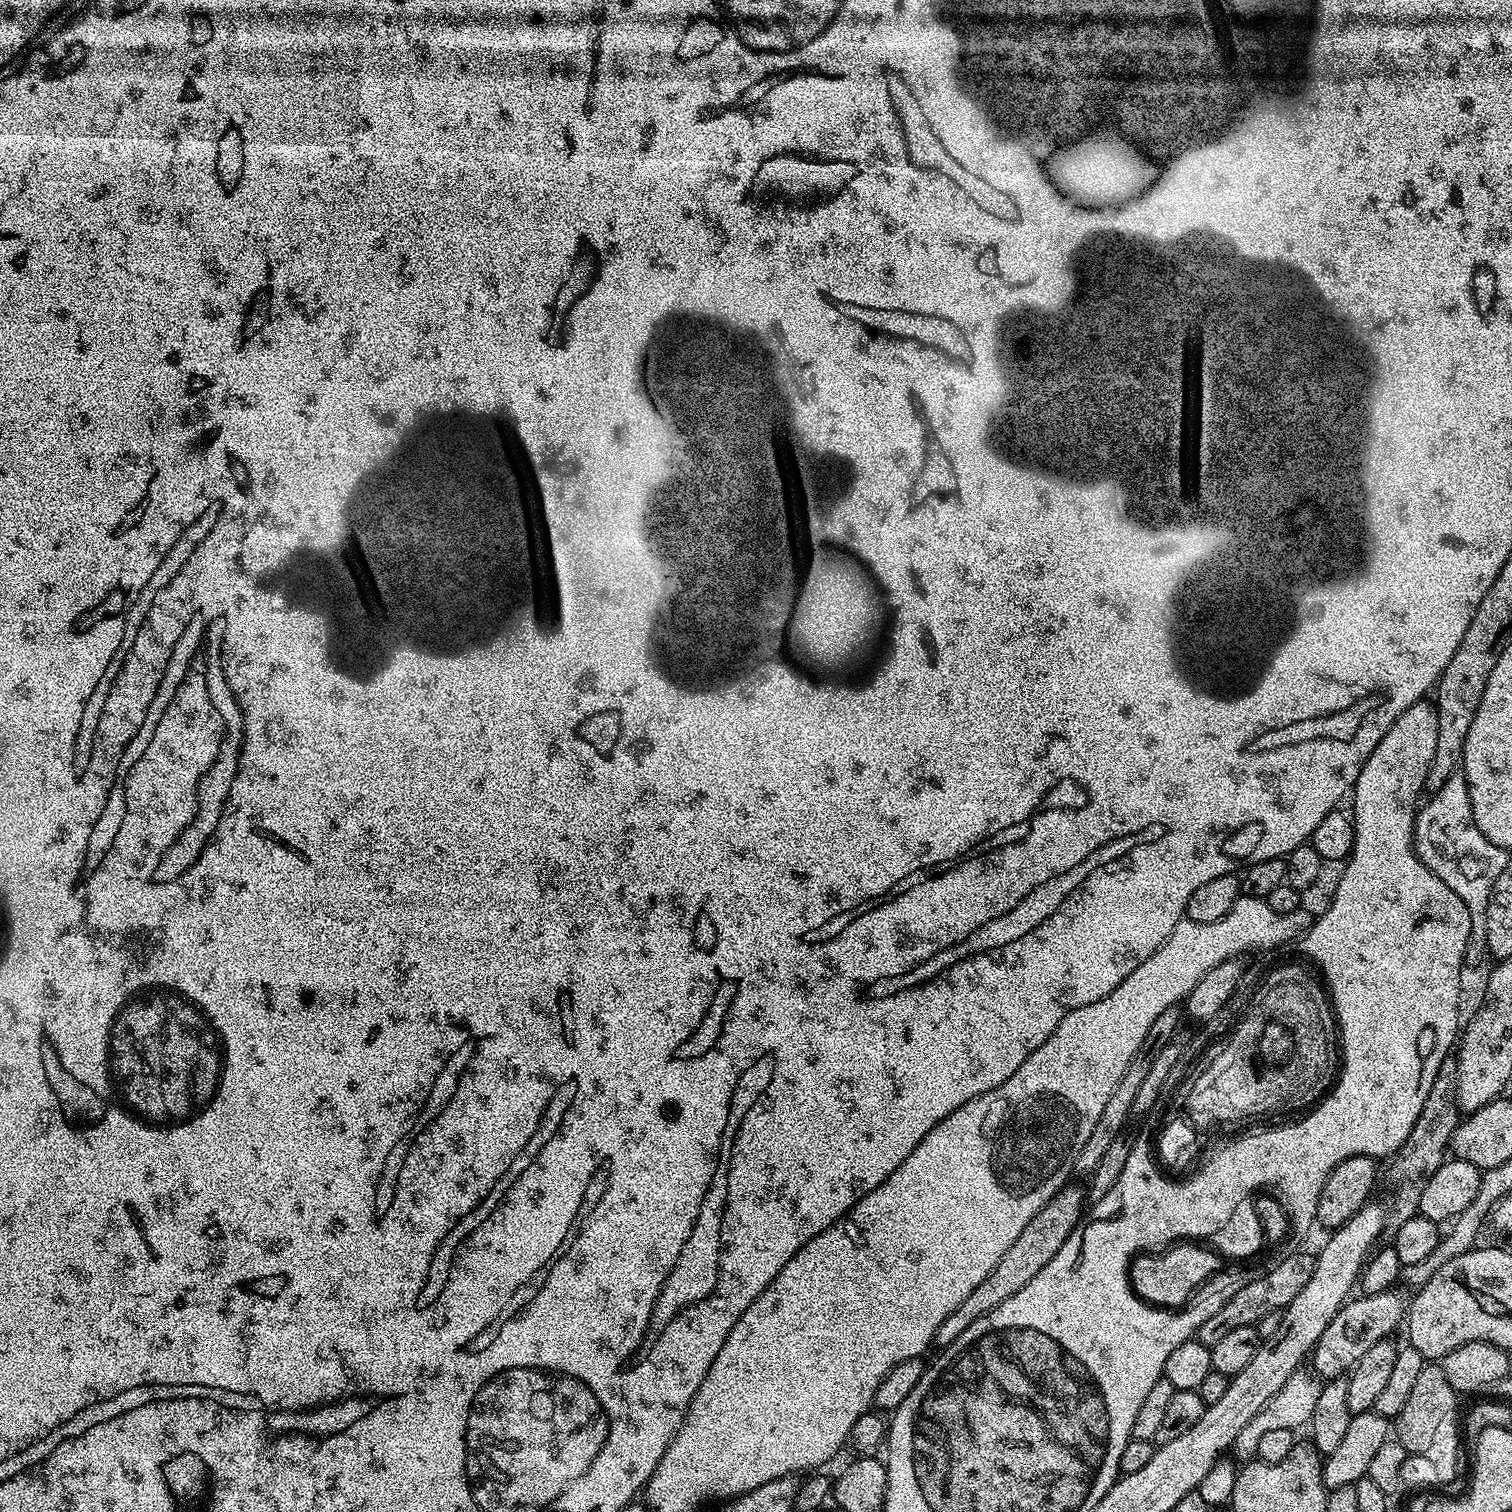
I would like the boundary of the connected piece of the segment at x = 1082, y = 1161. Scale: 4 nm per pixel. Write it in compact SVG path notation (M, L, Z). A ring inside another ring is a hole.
M1175 1007L1158 1014L1158 1018L1154 1018L1154 1026L1150 1026L1150 1034L1146 1034L1142 1046L1138 1046L1138 1054L1134 1054L1126 1073L1123 1074L1109 1101L1106 1102L1106 1107L1101 1117L1098 1118L1098 1123L1094 1126L1093 1133L1087 1138L1085 1146L1083 1146L1081 1153L1078 1154L1078 1158L1075 1159L1075 1175L1084 1174L1084 1176L1090 1176L1097 1169L1103 1155L1106 1154L1107 1147L1120 1138L1128 1116L1131 1117L1133 1113L1132 1107L1134 1106L1134 1097L1138 1094L1138 1086L1142 1086L1142 1081L1146 1079L1146 1074L1150 1074L1150 1066L1154 1066L1154 1058L1158 1054L1162 1054L1162 1050L1166 1045L1173 1043L1175 1036L1172 1035L1175 1034L1176 1027L1180 1024L1180 1016L1182 1020L1181 1009Z

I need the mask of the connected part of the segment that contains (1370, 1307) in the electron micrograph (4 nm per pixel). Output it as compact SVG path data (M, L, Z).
M1400 1290L1379 1292L1369 1296L1360 1294L1349 1299L1344 1307L1334 1314L1334 1322L1322 1330L1322 1338L1313 1348L1310 1366L1313 1373L1324 1380L1339 1379L1357 1364L1358 1359L1374 1346L1374 1342L1389 1339L1396 1327L1403 1325L1406 1320L1406 1296Z

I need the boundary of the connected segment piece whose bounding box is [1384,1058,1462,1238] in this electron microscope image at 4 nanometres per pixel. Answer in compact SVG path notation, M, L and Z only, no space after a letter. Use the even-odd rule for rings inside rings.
M1449 1058L1438 1070L1434 1078L1434 1086L1430 1086L1430 1094L1426 1094L1426 1102L1422 1106L1422 1114L1418 1114L1418 1122L1414 1122L1414 1130L1406 1138L1406 1142L1400 1147L1391 1161L1392 1169L1388 1176L1396 1187L1396 1197L1386 1208L1384 1217L1384 1236L1391 1238L1396 1235L1398 1226L1410 1218L1414 1218L1420 1211L1422 1202L1422 1190L1426 1190L1426 1182L1434 1178L1434 1170L1442 1166L1450 1152L1452 1135L1459 1126L1462 1113L1456 1106L1456 1062Z

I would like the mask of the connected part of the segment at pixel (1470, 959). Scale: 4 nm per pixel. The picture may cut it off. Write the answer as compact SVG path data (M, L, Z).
M1463 775L1452 776L1446 786L1442 786L1442 790L1431 793L1423 801L1416 814L1414 843L1416 857L1420 859L1424 856L1421 862L1427 867L1432 864L1429 870L1436 868L1434 875L1442 878L1442 882L1446 882L1446 886L1450 886L1450 890L1454 890L1454 894L1458 894L1458 898L1462 898L1462 902L1466 902L1470 910L1472 939L1466 946L1465 961L1471 965L1485 959L1486 910L1490 894L1494 890L1494 882L1498 882L1498 874L1506 870L1510 856L1505 849L1494 846L1494 842L1490 842L1490 838L1482 834L1482 830L1478 830L1470 806L1468 784Z

